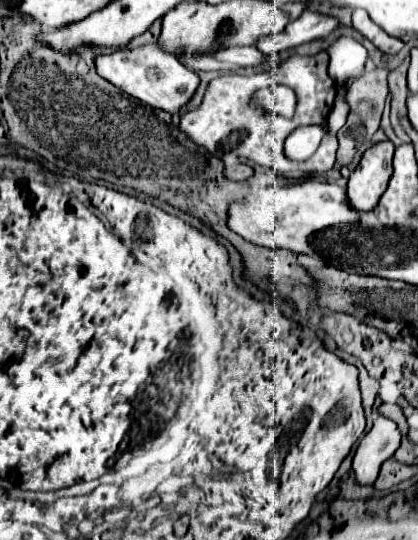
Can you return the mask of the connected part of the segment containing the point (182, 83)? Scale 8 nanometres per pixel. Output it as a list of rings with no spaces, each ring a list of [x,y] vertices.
[[[155,43],[133,49],[133,51],[119,49],[111,55],[99,55],[95,59],[95,65],[97,65],[97,73],[103,79],[111,81],[121,91],[129,93],[135,99],[145,101],[153,109],[161,109],[171,115],[175,115],[181,107],[185,107],[193,99],[193,95],[199,87],[197,73],[189,71],[175,55],[165,53]]]

